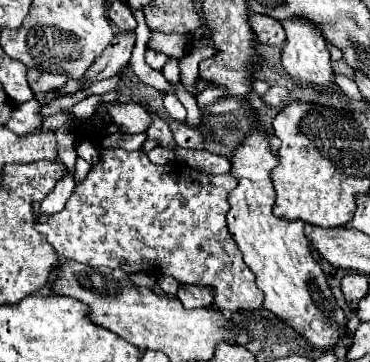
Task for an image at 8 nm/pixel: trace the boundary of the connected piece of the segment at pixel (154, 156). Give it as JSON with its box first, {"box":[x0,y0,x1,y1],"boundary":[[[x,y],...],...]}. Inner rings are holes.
{"box":[148,147,174,165],"boundary":[[[154,147],[150,153],[148,153],[148,159],[156,165],[168,165],[168,163],[174,163],[174,151],[170,149],[164,149],[164,147]]]}

